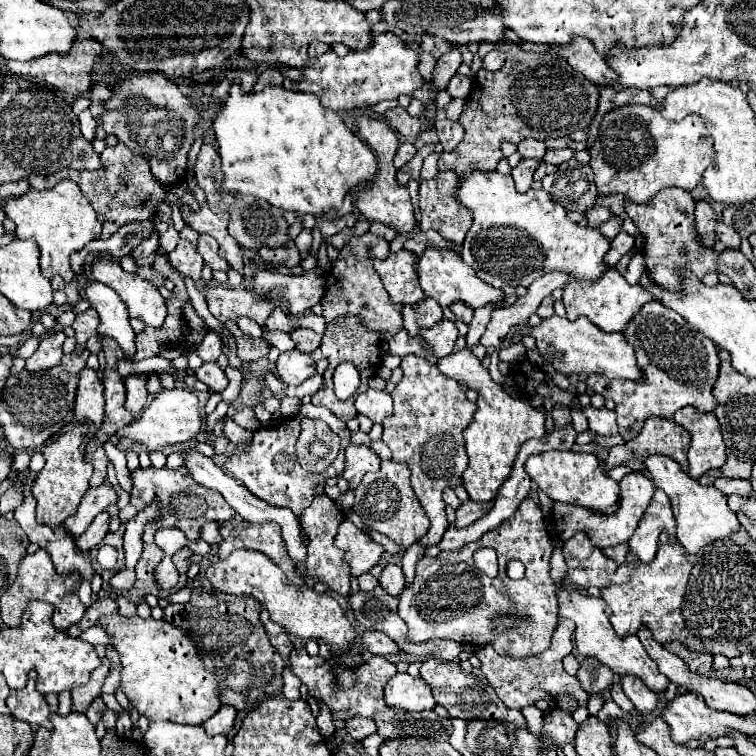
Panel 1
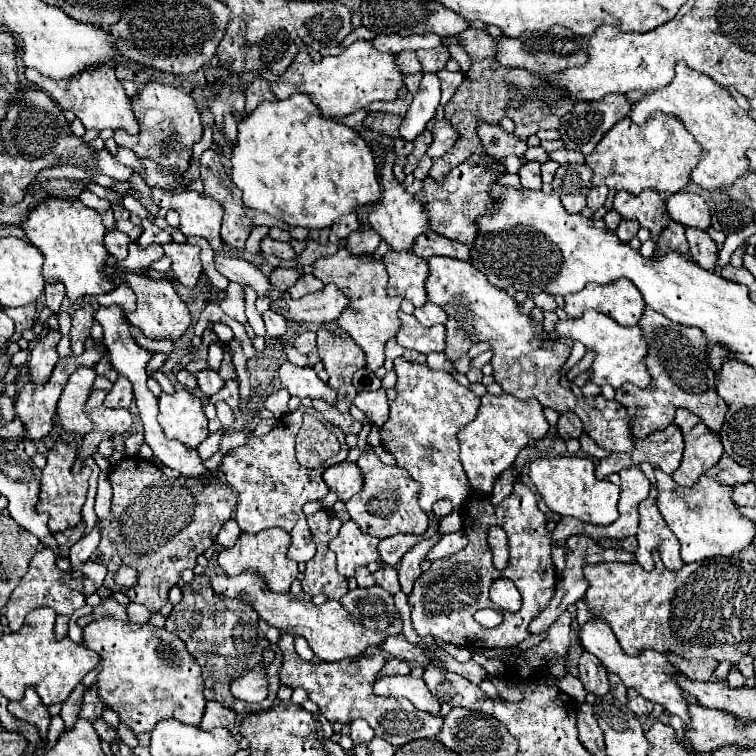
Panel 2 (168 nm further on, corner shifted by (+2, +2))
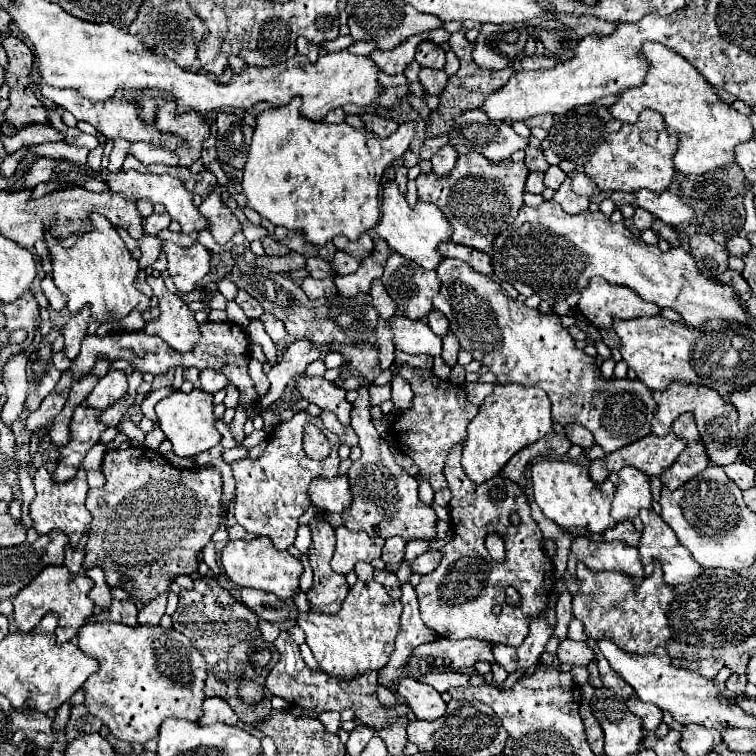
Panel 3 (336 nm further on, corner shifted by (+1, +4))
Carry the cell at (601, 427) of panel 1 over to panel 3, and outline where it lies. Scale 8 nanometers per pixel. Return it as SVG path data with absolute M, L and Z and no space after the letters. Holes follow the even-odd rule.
M443 259L437 265L437 275L443 285L439 289L439 295L433 299L433 307L449 319L451 331L457 335L461 349L469 351L473 359L489 367L489 371L497 375L497 381L501 385L519 383L523 387L539 387L547 391L549 401L553 405L553 419L561 425L579 423L587 427L595 435L595 443L601 445L605 453L613 453L651 433L651 419L657 405L651 397L649 387L629 379L601 379L599 369L593 363L595 359L587 357L581 349L575 347L573 337L567 329L561 327L559 317L555 313L545 315L539 309L519 305L515 299L507 295L507 291L499 283L495 283L487 275L473 271L461 259Z

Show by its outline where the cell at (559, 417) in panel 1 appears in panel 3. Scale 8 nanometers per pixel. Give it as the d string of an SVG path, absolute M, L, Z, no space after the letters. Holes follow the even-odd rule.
M577 423L567 425L567 427L565 427L565 435L569 437L569 441L571 441L573 445L581 445L583 449L587 449L587 447L591 447L591 445L595 443L591 431L587 431L583 425L577 425Z

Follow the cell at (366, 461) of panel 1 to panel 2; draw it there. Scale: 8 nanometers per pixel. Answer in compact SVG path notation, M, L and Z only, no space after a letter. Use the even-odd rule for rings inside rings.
M338 463L324 471L322 479L326 481L328 489L338 493L338 501L348 501L362 489L362 475L356 463Z

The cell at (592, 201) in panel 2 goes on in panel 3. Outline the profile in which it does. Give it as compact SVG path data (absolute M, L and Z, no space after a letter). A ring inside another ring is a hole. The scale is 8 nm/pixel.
M573 171L569 173L571 177L571 187L577 195L583 195L583 197L593 197L593 195L599 195L599 187L583 173L583 171Z

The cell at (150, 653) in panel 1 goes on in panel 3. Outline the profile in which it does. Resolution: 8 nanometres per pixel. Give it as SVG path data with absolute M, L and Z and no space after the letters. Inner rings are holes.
M105 621L105 623L85 623L79 629L77 637L79 649L99 661L99 671L91 675L83 685L85 707L89 709L89 713L99 717L117 739L129 743L145 743L157 737L159 725L167 717L197 721L203 715L201 711L201 703L205 699L203 685L207 679L205 659L183 633L177 633L175 629L163 629L161 625L127 627L123 623Z

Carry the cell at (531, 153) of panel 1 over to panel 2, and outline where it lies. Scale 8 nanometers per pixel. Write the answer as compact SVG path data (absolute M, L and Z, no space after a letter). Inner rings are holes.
M478 121L478 137L488 155L494 159L504 159L508 155L518 155L522 157L528 149L526 141L520 141L516 135L508 133L502 129L498 123L486 123Z

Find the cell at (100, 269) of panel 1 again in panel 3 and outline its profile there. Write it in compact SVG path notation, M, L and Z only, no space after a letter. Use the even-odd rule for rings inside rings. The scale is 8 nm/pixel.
M149 275L147 283L151 285L153 293L159 297L161 315L159 319L149 321L143 331L159 335L175 351L189 351L199 339L199 325L193 313L187 309L187 303L165 287L163 277L157 279Z

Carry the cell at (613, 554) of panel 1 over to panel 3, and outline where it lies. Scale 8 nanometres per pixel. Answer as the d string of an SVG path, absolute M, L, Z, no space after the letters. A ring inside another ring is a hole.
M625 521L625 523L617 523L613 529L607 529L603 533L603 539L605 541L625 541L635 547L639 541L639 531L631 523ZM633 533L635 533L635 537L633 537Z

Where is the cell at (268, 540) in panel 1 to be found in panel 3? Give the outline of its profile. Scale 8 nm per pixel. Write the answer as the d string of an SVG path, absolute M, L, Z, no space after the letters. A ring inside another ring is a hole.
M255 537L251 541L229 541L221 551L221 565L225 575L239 587L255 587L279 595L279 599L291 599L299 589L299 577L303 565L291 553L277 551L269 537Z

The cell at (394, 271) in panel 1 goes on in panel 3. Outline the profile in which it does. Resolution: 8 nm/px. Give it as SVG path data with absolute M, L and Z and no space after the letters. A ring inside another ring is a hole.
M391 253L381 277L391 299L409 319L425 319L431 311L431 299L439 293L439 277L435 271L419 267L415 261Z

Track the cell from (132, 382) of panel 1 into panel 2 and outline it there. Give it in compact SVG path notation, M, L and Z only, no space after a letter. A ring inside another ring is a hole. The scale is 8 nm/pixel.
M118 377L116 383L112 385L112 389L108 391L106 399L104 399L104 405L106 407L122 407L122 409L128 409L134 401L134 393L132 393L132 385L130 381L126 381L126 377Z

